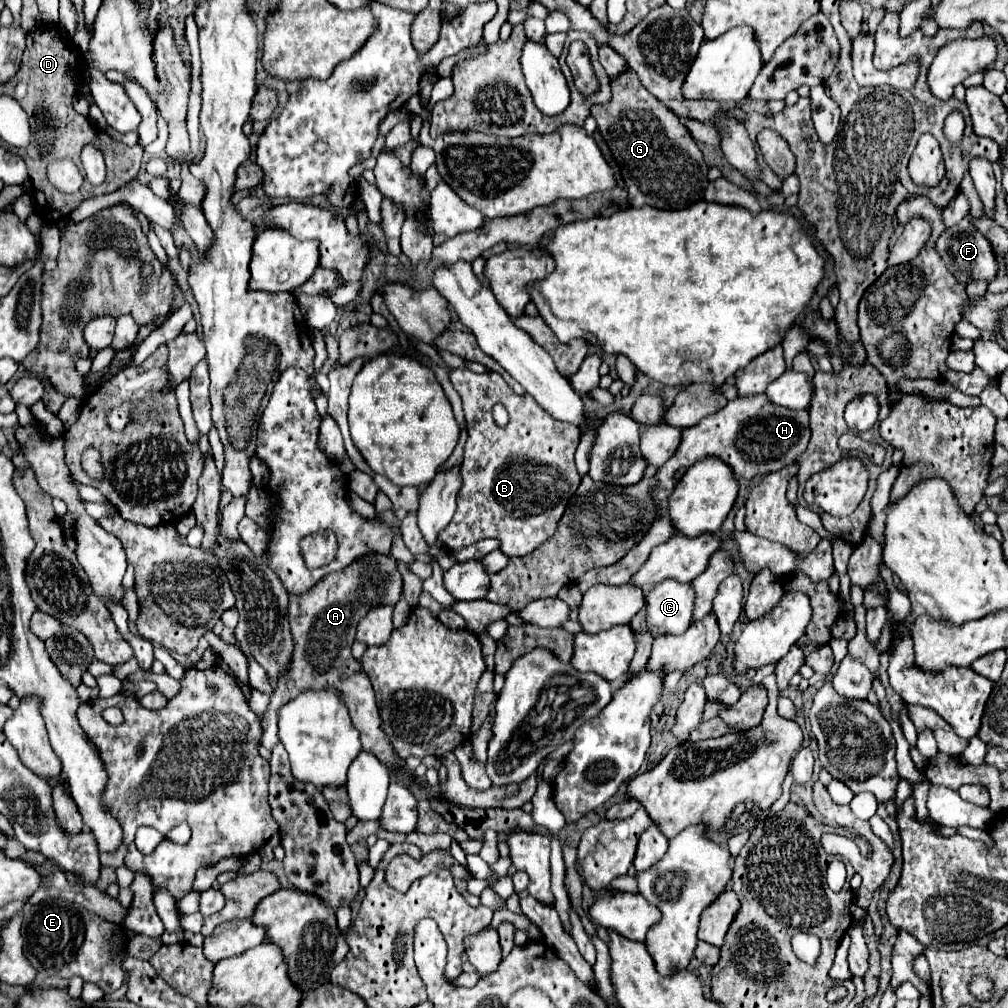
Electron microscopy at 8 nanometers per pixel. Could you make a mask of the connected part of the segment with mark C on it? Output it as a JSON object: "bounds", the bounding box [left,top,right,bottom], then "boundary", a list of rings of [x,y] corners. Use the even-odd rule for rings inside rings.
{"bounds":[648,578,694,636],"boundary":[[[672,578],[656,584],[648,596],[648,624],[654,636],[682,634],[692,624],[694,612],[694,586],[676,582]]]}

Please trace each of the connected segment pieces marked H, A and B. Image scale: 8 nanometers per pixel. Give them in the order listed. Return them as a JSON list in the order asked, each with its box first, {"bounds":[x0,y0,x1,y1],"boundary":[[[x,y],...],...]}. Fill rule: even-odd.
[{"bounds":[654,394,810,514],"boundary":[[[750,394],[744,398],[730,400],[722,410],[702,418],[696,426],[682,432],[682,444],[676,454],[658,468],[656,478],[660,480],[654,498],[658,502],[658,512],[666,514],[666,498],[672,492],[672,476],[678,468],[688,468],[696,460],[706,456],[718,456],[734,470],[736,478],[754,480],[756,476],[766,476],[770,472],[782,470],[796,462],[796,458],[806,450],[810,442],[810,416],[808,410],[790,410],[768,400],[766,394]]]},{"bounds":[262,554,408,774],"boundary":[[[370,554],[370,558],[362,558],[362,562],[354,562],[354,566],[342,572],[328,574],[312,590],[304,594],[298,596],[290,594],[288,618],[294,638],[294,650],[288,668],[278,676],[276,688],[270,694],[270,704],[264,714],[262,746],[272,750],[272,746],[278,742],[278,710],[288,700],[296,698],[306,688],[334,686],[340,690],[342,700],[350,710],[350,718],[354,726],[360,730],[362,748],[366,752],[372,752],[390,770],[390,774],[402,774],[408,770],[406,760],[402,760],[396,754],[388,736],[380,728],[382,718],[378,714],[370,678],[366,676],[360,662],[350,652],[360,618],[374,606],[396,604],[400,600],[400,594],[402,594],[402,576],[396,570],[396,560],[392,556],[382,556],[382,554],[374,556]]]},{"bounds":[438,370,580,558],"boundary":[[[452,370],[450,380],[462,398],[468,440],[464,446],[464,462],[460,466],[462,486],[456,500],[458,508],[452,522],[438,534],[438,540],[450,550],[458,550],[482,538],[498,538],[502,542],[502,552],[510,558],[532,554],[540,544],[554,536],[566,504],[580,484],[580,474],[574,464],[580,430],[576,426],[562,426],[562,422],[554,422],[554,418],[550,418],[538,402],[534,402],[534,398],[528,394],[518,396],[498,372],[474,374],[470,370]],[[496,404],[502,404],[508,410],[510,420],[506,426],[498,426],[492,416],[492,408]]]}]

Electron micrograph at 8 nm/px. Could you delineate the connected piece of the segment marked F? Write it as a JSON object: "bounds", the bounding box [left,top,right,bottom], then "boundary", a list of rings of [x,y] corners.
{"bounds":[936,216,998,284],"boundary":[[[966,216],[956,226],[944,230],[944,234],[936,240],[936,250],[940,258],[946,262],[948,272],[956,278],[958,284],[968,284],[972,280],[992,282],[998,274],[998,256],[990,244],[990,240],[974,226],[974,222]]]}

